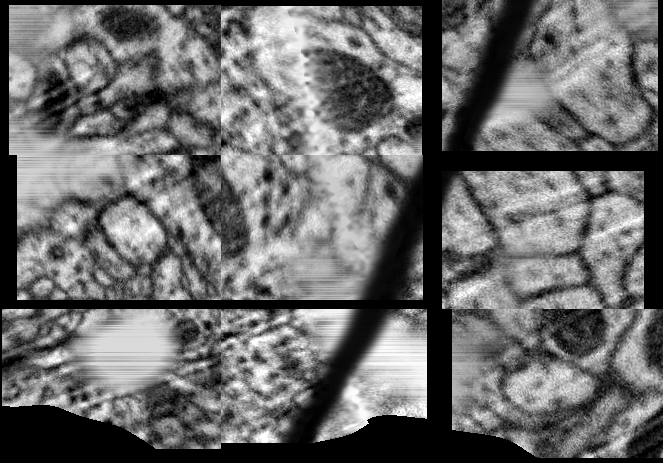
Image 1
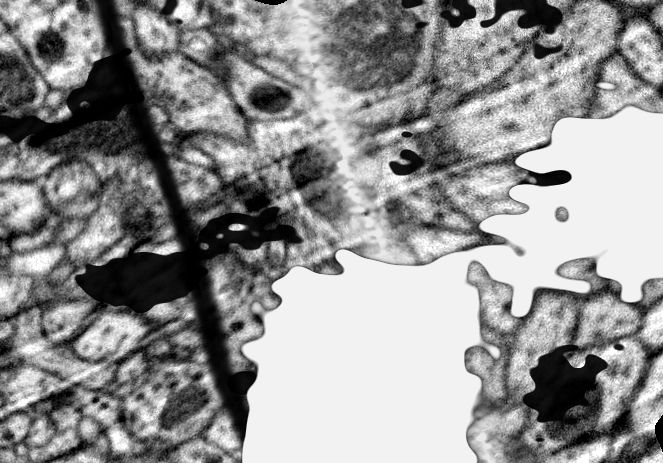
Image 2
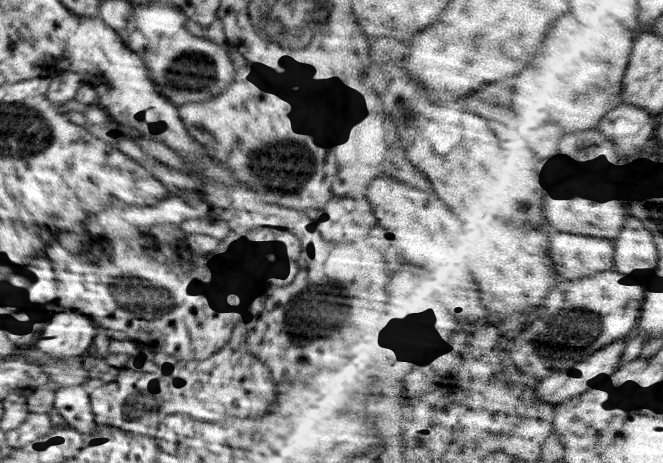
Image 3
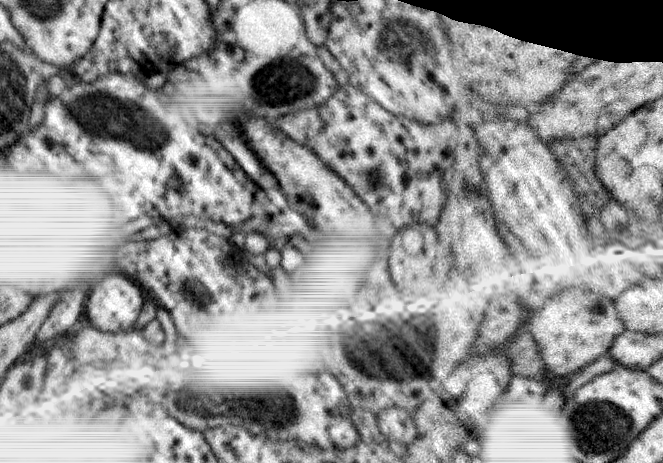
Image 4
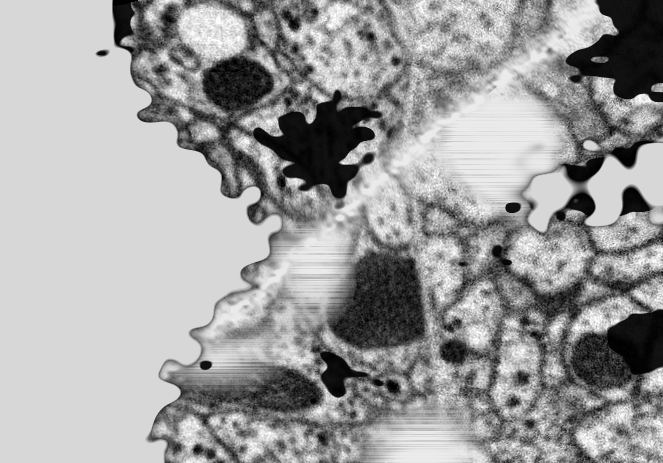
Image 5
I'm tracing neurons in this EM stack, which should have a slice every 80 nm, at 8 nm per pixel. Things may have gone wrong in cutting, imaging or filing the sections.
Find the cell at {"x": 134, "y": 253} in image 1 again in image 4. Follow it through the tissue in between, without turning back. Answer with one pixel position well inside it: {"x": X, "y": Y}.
{"x": 115, "y": 303}

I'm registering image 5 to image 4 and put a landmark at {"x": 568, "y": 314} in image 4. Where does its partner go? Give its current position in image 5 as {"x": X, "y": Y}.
{"x": 541, "y": 249}

